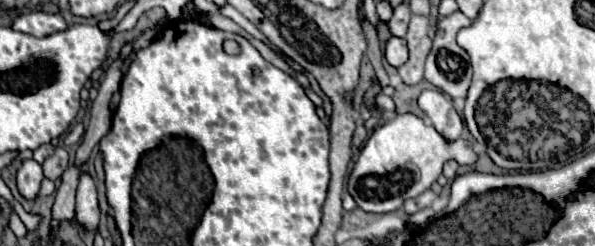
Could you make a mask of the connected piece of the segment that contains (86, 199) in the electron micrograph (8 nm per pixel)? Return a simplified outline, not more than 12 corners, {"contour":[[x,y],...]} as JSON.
{"contour":[[81,174],[75,220],[95,230],[99,206],[95,182]]}

